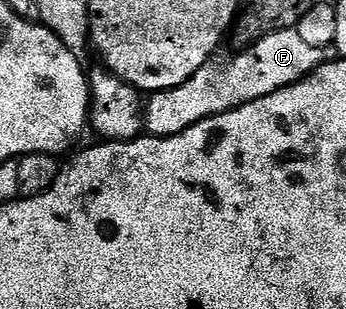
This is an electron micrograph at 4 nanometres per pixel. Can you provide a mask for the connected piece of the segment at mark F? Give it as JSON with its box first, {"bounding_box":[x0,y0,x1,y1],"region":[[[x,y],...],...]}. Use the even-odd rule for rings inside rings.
{"bounding_box":[144,29,323,137],"region":[[[276,29],[267,33],[260,40],[253,42],[245,51],[238,51],[227,65],[211,63],[205,69],[196,71],[190,81],[186,81],[175,89],[165,89],[162,93],[155,93],[144,105],[144,129],[151,137],[171,137],[184,132],[188,127],[200,123],[209,117],[232,111],[244,103],[252,103],[256,99],[264,99],[276,91],[289,85],[295,85],[309,73],[313,73],[319,65],[323,64],[323,50],[310,46],[304,39],[300,39],[297,29]]]}

